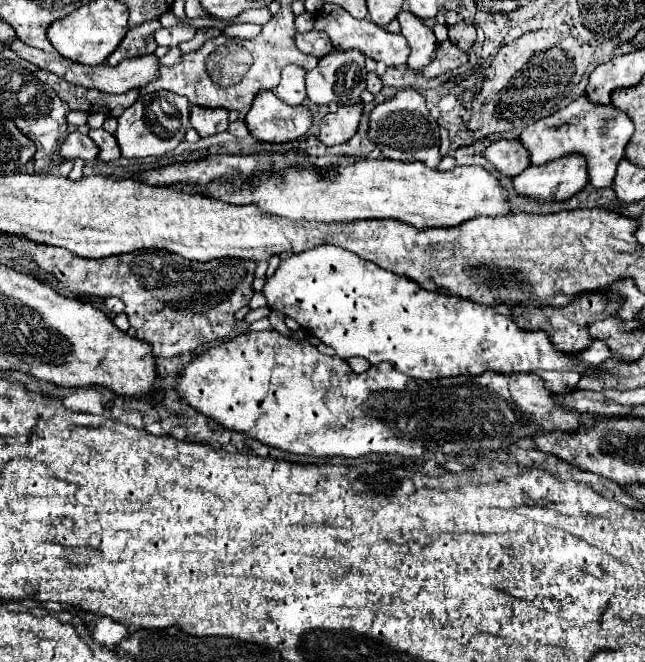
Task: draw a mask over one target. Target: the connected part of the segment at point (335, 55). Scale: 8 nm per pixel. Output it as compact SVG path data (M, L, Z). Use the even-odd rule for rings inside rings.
M331 51L329 55L319 59L315 69L307 71L307 77L305 77L307 97L315 105L329 105L329 103L355 105L355 103L361 103L359 95L365 89L365 79L367 79L365 55L361 51L345 51L345 53Z

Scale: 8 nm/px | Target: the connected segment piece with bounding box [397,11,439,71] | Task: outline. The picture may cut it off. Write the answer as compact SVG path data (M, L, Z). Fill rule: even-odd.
M401 11L397 21L401 23L403 37L411 45L411 55L409 55L407 65L413 71L421 71L425 65L431 63L433 51L437 49L439 41L435 39L433 31L419 17L411 15L409 11Z

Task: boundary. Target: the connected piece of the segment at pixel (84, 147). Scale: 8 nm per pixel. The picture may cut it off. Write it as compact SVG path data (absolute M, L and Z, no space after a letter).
M73 131L67 135L67 139L59 147L59 155L63 159L81 159L81 161L91 161L99 153L99 147L87 137L81 135L79 131Z

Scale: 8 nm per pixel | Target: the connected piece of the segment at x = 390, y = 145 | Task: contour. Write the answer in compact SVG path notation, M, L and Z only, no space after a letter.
M401 89L391 99L375 105L369 115L369 139L381 149L385 159L395 161L421 161L431 169L437 169L441 161L439 137L429 131L429 125L437 125L425 107L425 97L415 89Z

